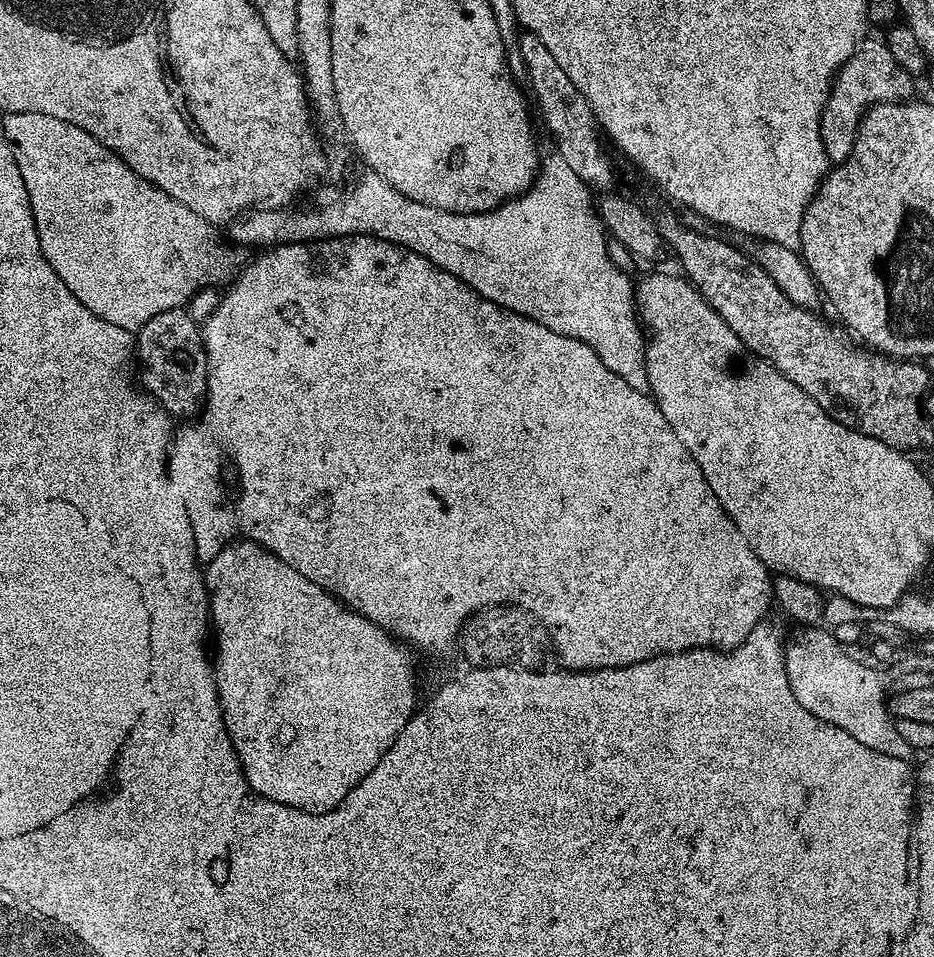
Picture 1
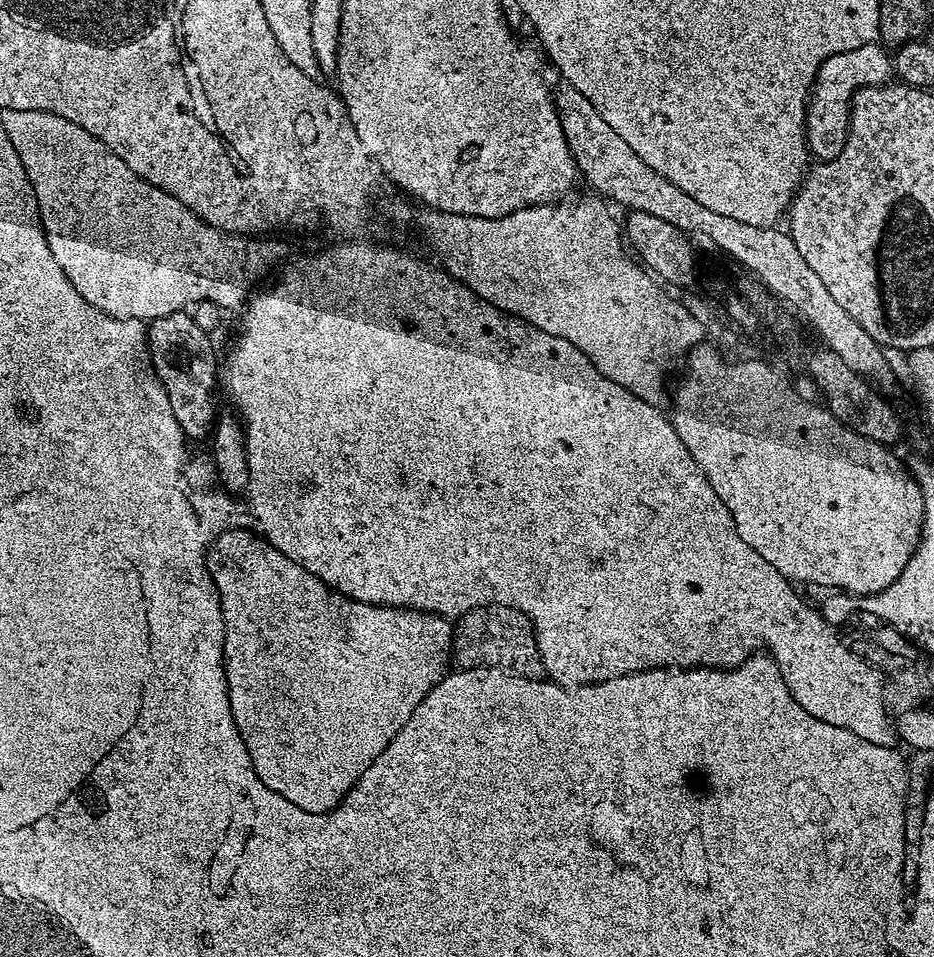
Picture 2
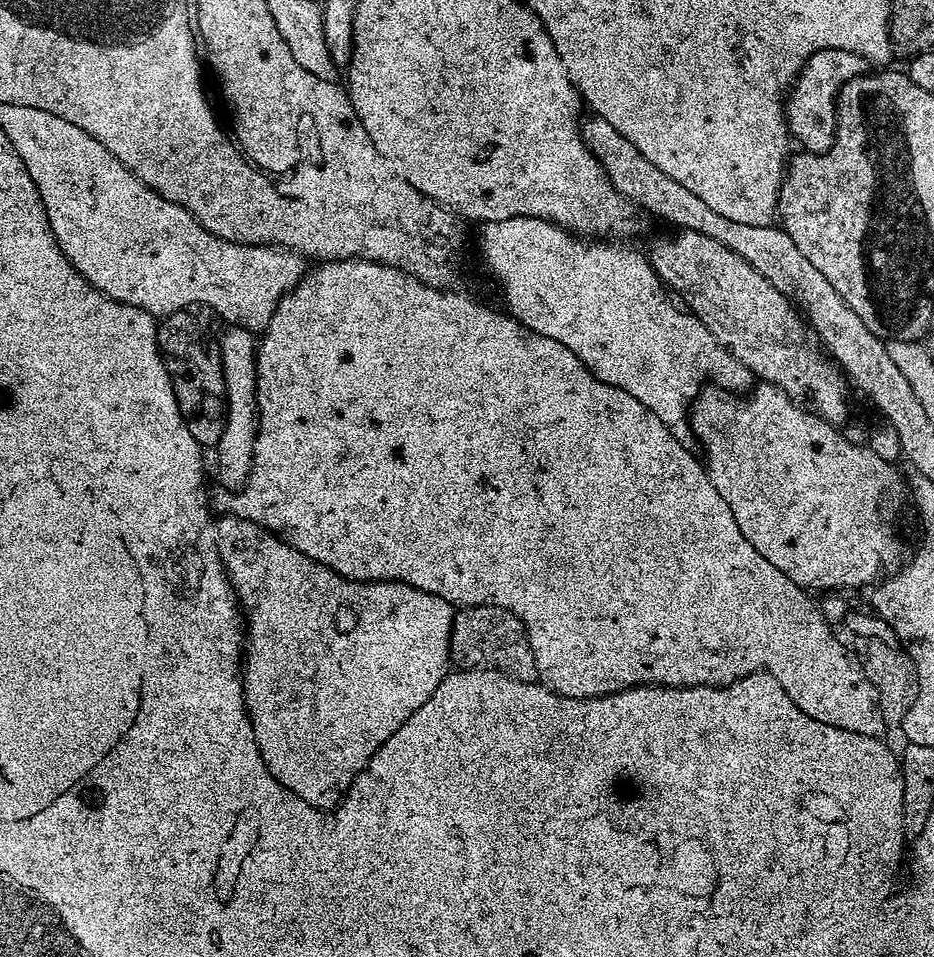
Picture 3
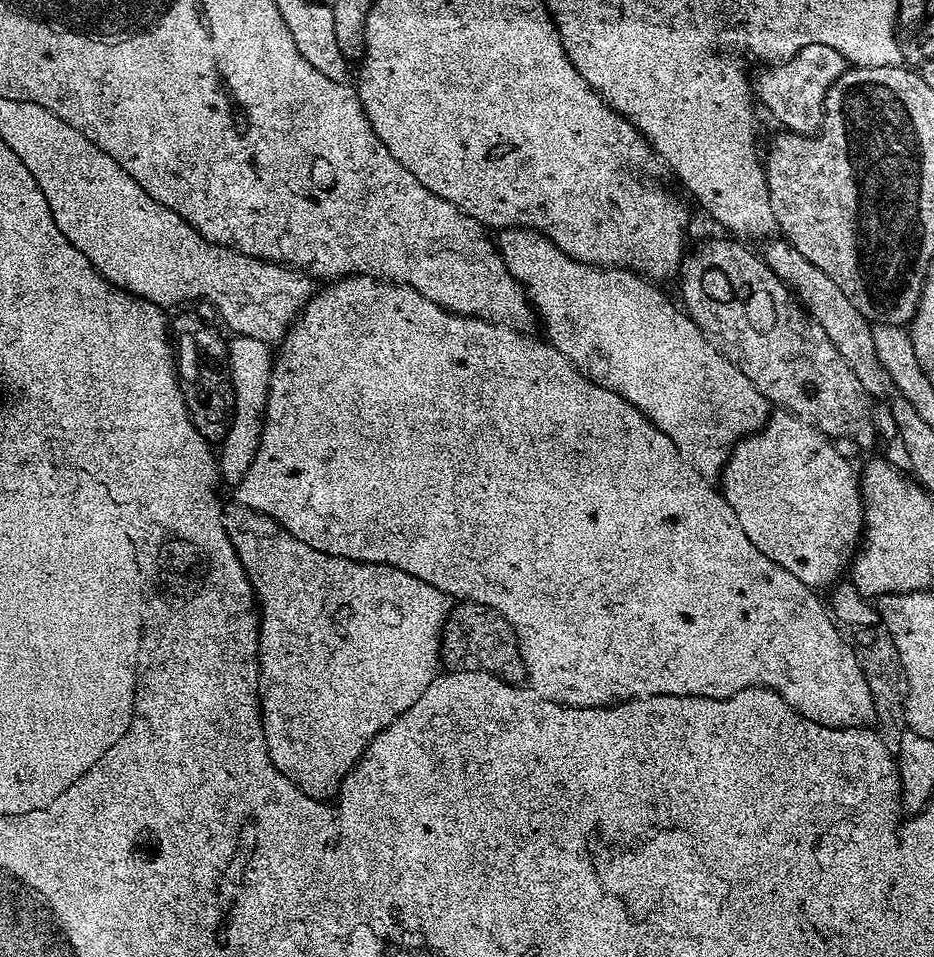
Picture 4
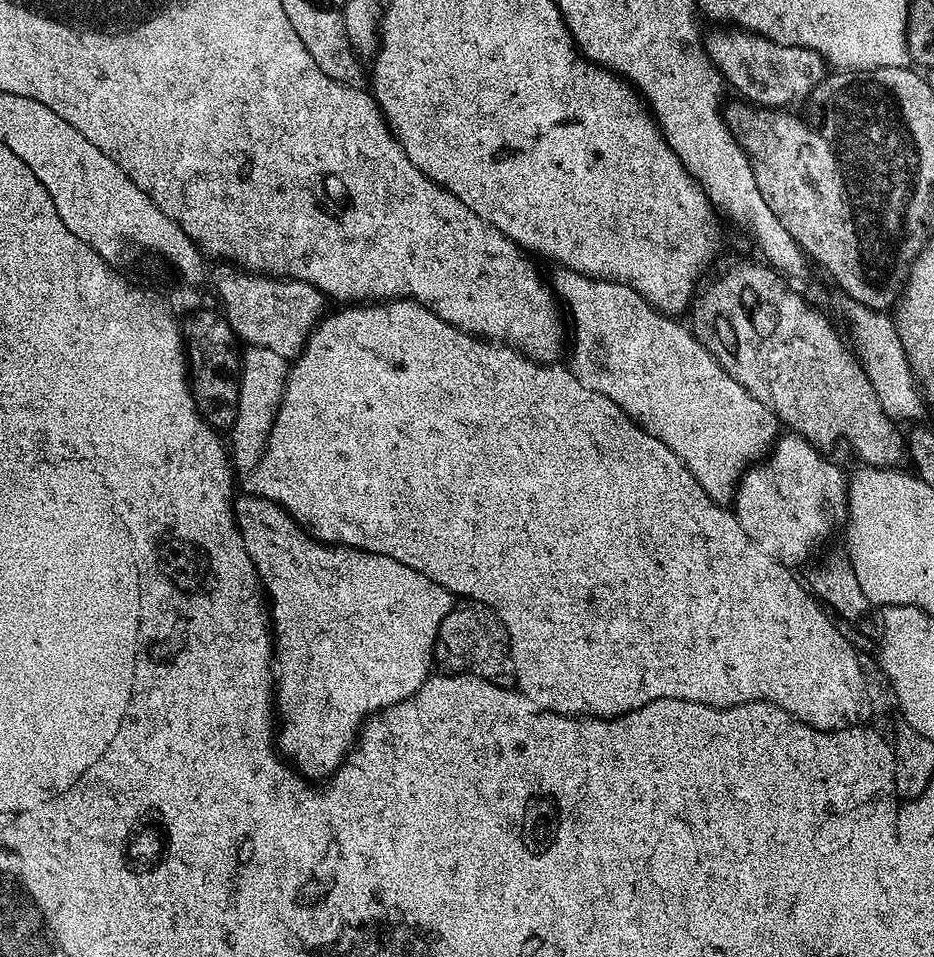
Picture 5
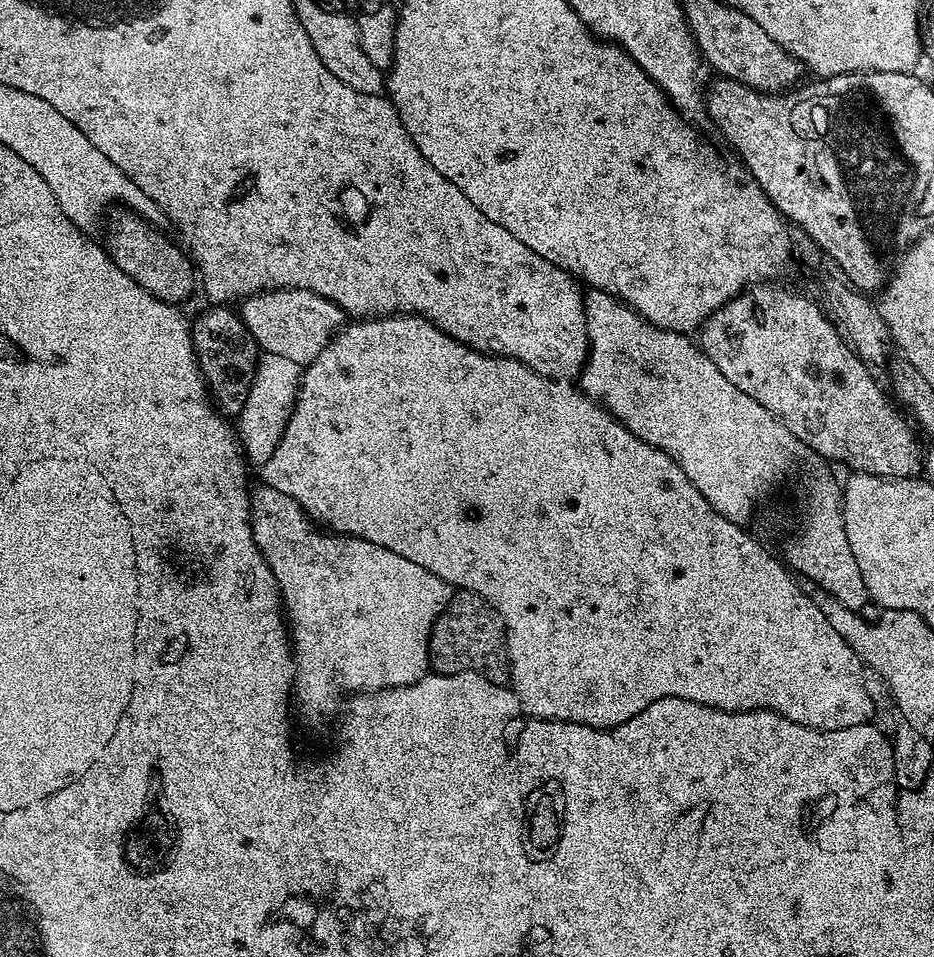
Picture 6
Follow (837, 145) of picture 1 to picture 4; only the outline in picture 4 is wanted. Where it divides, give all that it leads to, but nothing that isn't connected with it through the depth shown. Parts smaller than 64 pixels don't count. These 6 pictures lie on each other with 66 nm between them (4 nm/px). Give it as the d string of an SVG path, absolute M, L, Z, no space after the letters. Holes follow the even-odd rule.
M811 44L802 50L798 50L794 55L788 57L783 62L773 63L771 66L764 66L756 76L756 96L764 103L764 108L777 120L779 126L785 132L793 132L799 136L810 136L821 131L826 119L824 114L824 103L828 97L830 86L838 82L838 78L847 72L850 65L838 50L833 50L831 46L821 44Z

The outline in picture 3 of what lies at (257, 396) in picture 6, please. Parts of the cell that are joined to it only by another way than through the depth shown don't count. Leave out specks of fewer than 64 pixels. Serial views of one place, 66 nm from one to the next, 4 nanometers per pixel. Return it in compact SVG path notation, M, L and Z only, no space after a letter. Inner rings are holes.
M235 326L225 327L225 332L218 337L220 361L222 362L223 393L226 397L226 415L222 438L217 442L216 480L228 492L243 493L248 485L248 475L252 469L254 458L254 442L256 441L256 426L258 413L256 410L256 350L258 347L257 333L249 328Z

